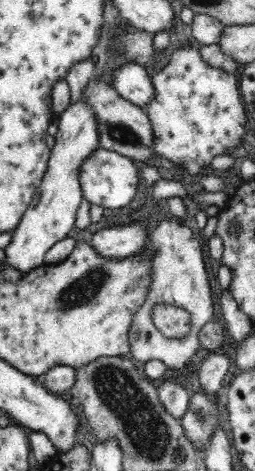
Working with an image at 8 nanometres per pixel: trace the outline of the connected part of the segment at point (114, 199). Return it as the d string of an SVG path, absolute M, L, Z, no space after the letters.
M96 148L81 165L80 186L83 196L91 204L101 205L104 208L120 209L128 205L134 195L138 194L140 174L136 162L118 152Z

